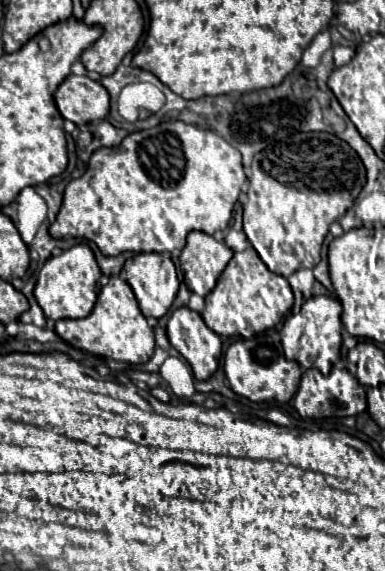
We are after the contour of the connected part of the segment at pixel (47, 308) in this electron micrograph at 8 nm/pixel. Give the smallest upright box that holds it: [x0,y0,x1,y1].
[35,244,101,320]

